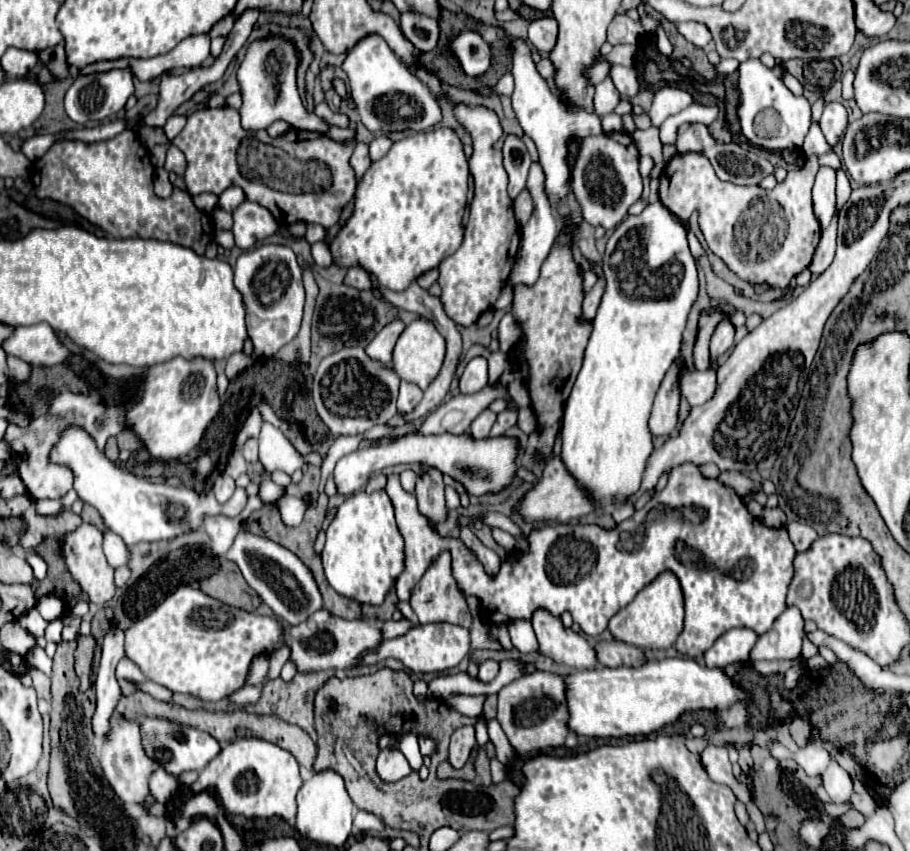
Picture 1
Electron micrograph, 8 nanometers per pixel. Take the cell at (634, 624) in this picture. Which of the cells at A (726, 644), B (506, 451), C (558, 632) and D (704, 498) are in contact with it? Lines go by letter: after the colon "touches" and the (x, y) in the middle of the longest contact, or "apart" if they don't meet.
A: apart
B: apart
C: apart
D: touches (646, 585)

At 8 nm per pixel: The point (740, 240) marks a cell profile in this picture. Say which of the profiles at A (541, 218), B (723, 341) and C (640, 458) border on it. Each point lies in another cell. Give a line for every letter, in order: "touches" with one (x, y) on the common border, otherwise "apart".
A: apart
B: apart
C: touches (665, 206)

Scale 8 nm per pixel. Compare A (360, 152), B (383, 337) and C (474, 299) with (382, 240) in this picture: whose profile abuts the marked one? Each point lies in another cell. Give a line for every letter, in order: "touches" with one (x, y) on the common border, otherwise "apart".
A: touches (365, 171)
B: apart
C: touches (457, 249)

